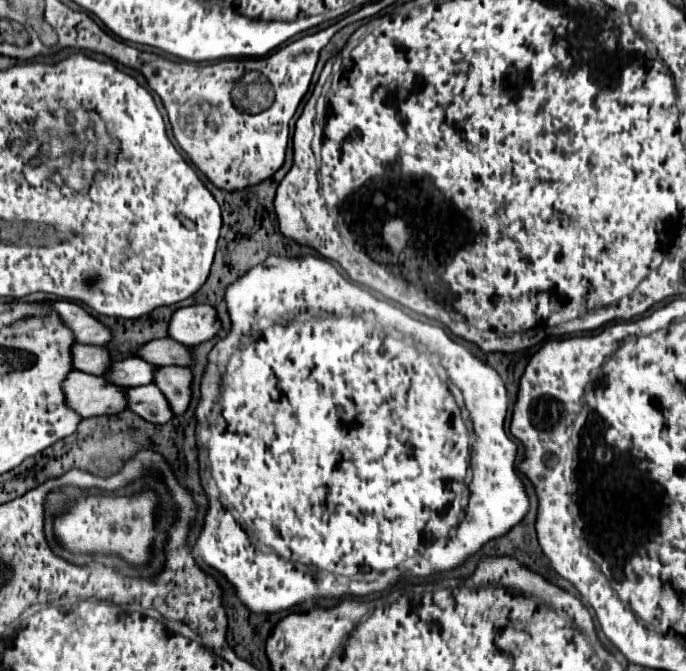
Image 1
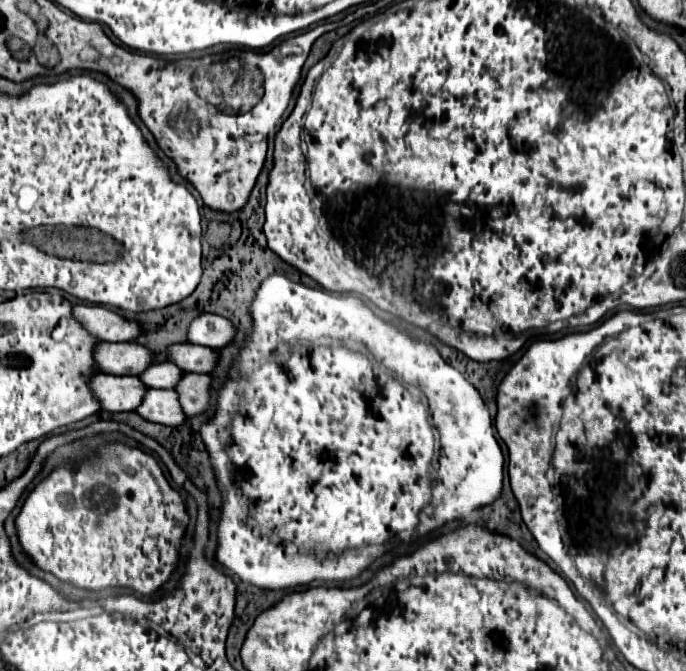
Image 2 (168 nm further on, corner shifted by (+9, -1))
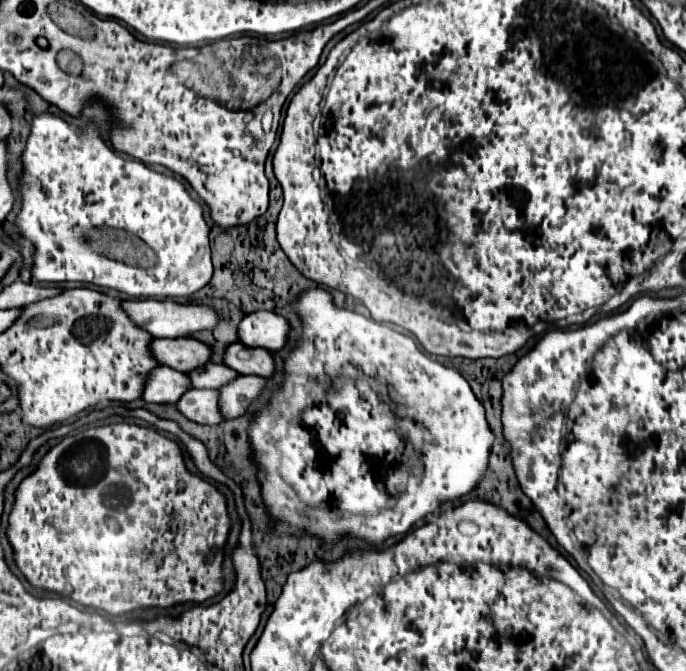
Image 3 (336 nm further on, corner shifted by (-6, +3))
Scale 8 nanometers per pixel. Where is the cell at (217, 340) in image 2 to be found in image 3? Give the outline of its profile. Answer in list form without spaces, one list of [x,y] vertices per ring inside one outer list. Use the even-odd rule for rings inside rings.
[[[255,311],[243,317],[237,335],[243,345],[277,351],[285,345],[287,331],[289,325],[283,317],[267,311]]]

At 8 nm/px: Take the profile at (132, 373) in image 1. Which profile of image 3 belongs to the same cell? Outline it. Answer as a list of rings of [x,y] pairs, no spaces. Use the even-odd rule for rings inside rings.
[[[205,363],[199,369],[193,369],[187,373],[191,387],[195,389],[217,389],[223,385],[223,381],[231,381],[231,377],[237,377],[233,369],[227,369],[225,365],[217,363]]]

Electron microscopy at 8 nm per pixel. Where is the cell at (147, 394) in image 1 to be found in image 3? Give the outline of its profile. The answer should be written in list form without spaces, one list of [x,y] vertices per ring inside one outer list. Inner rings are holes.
[[[189,389],[181,395],[181,399],[175,403],[177,411],[181,411],[189,421],[201,423],[201,425],[215,425],[223,421],[219,417],[217,409],[217,391],[213,389]]]

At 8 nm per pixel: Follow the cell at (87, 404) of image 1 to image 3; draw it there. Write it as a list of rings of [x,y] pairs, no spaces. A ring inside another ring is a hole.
[[[157,367],[147,375],[141,399],[145,403],[175,403],[187,389],[189,385],[185,373]]]

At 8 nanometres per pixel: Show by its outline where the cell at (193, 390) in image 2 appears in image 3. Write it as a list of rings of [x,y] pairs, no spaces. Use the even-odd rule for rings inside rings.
[[[237,375],[223,387],[219,387],[219,413],[223,419],[233,419],[245,413],[247,405],[259,395],[265,379],[255,375]]]

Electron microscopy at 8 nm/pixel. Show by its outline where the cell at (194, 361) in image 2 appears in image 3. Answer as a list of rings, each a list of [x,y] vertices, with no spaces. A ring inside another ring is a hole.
[[[231,343],[225,347],[223,363],[233,371],[237,371],[239,375],[271,377],[273,373],[271,351],[259,347],[247,347],[241,343]]]

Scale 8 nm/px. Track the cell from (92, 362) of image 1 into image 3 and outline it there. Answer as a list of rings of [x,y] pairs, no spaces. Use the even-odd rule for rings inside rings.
[[[191,337],[153,339],[149,343],[149,351],[157,361],[157,365],[165,365],[181,373],[205,365],[211,355],[211,349],[207,345],[201,345],[201,341]]]

